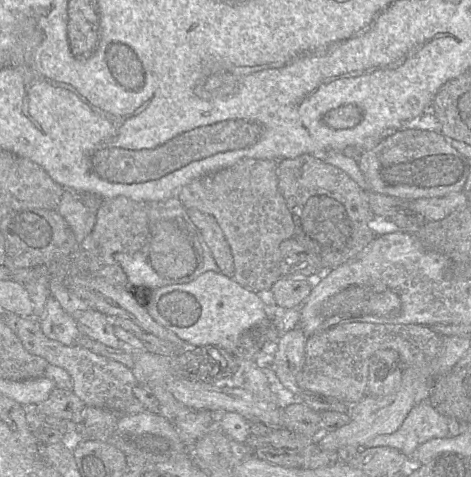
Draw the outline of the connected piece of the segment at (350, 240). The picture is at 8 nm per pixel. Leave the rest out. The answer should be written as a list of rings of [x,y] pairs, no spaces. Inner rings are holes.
[[[303,154],[295,158],[279,160],[277,164],[277,176],[278,176],[279,191],[282,194],[283,198],[285,199],[286,205],[291,213],[293,223],[295,226],[295,232],[293,238],[297,240],[300,244],[302,244],[310,252],[319,256],[325,271],[332,270],[346,263],[348,260],[354,258],[359,253],[361,253],[375,239],[376,236],[369,227],[369,222],[373,220],[374,213],[372,212],[369,206],[366,197],[366,192],[363,189],[361,189],[361,187],[341,169],[331,164],[328,164],[323,160],[316,158],[315,156],[311,156],[309,154]]]

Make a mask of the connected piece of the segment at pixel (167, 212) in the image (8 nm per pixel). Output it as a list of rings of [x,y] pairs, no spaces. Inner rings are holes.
[[[178,194],[172,198],[159,202],[146,202],[148,204],[148,235],[143,247],[134,254],[116,253],[114,259],[122,267],[127,275],[129,289],[133,295],[138,294],[134,288],[156,289],[167,285],[187,284],[205,272],[221,273],[212,253],[203,239],[200,231],[193,224],[186,208],[178,198]]]

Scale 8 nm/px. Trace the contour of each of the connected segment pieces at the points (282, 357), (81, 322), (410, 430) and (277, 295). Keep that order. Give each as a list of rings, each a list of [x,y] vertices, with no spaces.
[[[296,327],[284,333],[277,341],[271,370],[281,386],[298,398],[301,392],[296,376],[305,363],[306,335]]]
[[[89,309],[73,317],[79,331],[91,339],[116,349],[126,344],[115,336],[113,320],[100,311]]]
[[[421,401],[409,412],[396,432],[378,435],[363,448],[387,446],[411,457],[421,444],[435,438],[450,437],[448,419],[437,412],[429,401]]]
[[[285,276],[273,284],[270,291],[274,296],[276,305],[286,309],[301,306],[312,290],[312,285],[306,277]]]

